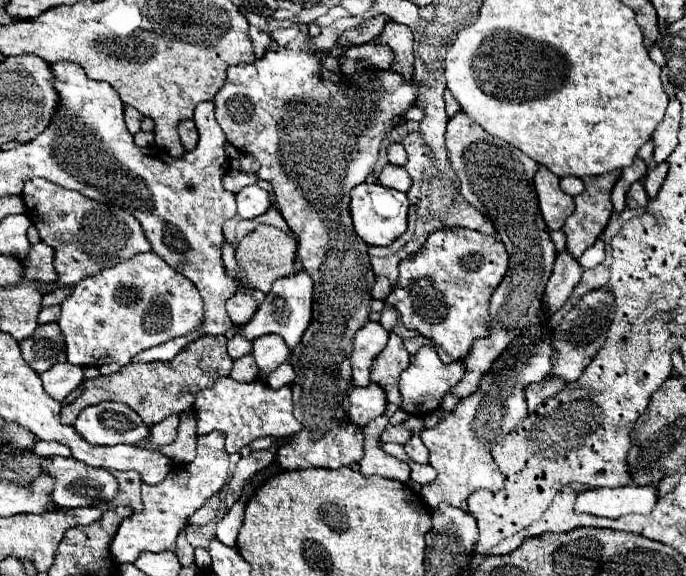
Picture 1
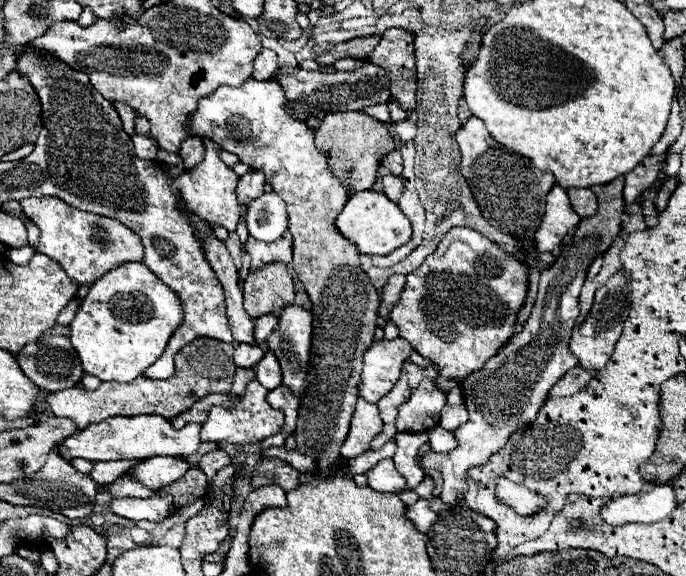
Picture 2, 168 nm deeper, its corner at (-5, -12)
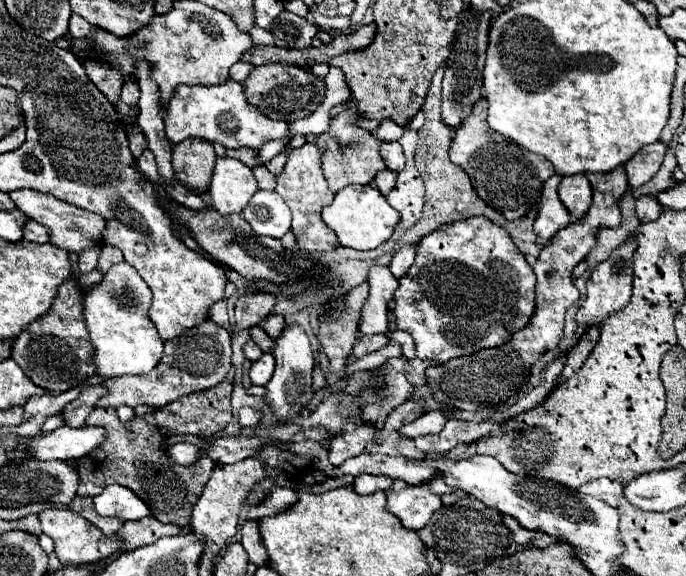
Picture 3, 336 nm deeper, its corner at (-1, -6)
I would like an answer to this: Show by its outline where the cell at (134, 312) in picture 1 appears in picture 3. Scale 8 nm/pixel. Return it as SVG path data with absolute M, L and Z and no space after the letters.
M128 262L114 264L104 274L102 282L86 292L84 318L86 318L86 326L88 326L88 332L90 332L90 342L92 342L92 348L94 348L94 364L98 368L100 376L116 378L116 376L124 376L124 374L146 374L160 362L164 342L162 342L156 326L148 318L150 302L152 302L152 292L148 288L148 284L144 284L140 274L136 274L136 268L132 268Z

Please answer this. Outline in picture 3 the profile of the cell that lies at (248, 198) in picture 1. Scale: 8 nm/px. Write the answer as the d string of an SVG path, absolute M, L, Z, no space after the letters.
M258 190L242 216L262 236L282 238L290 230L290 208L274 190Z

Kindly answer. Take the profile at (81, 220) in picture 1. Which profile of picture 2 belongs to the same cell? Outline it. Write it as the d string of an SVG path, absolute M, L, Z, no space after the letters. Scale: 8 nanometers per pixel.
M40 196L40 198L26 198L20 202L24 214L40 228L40 242L38 246L26 245L18 249L8 250L8 258L14 264L26 265L36 252L46 254L48 258L56 260L64 272L78 284L94 284L100 280L110 268L118 268L124 262L142 262L144 258L144 246L142 240L120 224L114 218L90 214L78 208L72 208L70 204L62 202L56 196Z

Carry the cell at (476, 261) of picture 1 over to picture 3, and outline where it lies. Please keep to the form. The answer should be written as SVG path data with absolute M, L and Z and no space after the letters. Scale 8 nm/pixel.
M472 216L472 218L466 218L466 220L460 220L460 222L450 222L446 226L440 226L438 230L434 230L432 234L424 236L418 246L416 246L416 260L414 264L410 266L410 270L400 278L400 286L398 290L394 292L394 300L396 300L396 308L394 308L394 314L396 314L396 324L400 330L408 332L414 342L416 342L416 350L418 350L418 358L420 360L434 360L434 362L440 362L440 364L446 364L448 360L452 358L458 358L458 356L468 356L468 354L474 354L478 350L484 350L484 348L494 348L494 346L502 346L504 342L508 342L508 338L512 338L512 334L520 328L524 328L532 314L534 314L534 308L536 308L536 276L532 272L532 266L526 262L524 254L516 248L516 244L512 242L510 234L496 226L494 222L490 222L488 218L484 216Z

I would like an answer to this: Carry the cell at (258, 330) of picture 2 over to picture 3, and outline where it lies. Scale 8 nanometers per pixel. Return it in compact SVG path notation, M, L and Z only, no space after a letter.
M268 316L266 320L264 320L264 330L266 330L266 334L270 336L270 338L278 338L280 334L282 334L282 330L284 330L284 316Z

